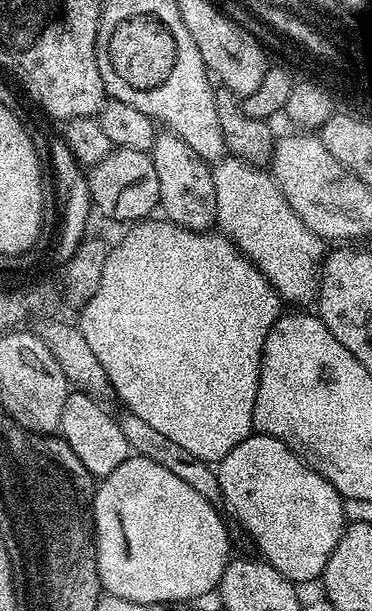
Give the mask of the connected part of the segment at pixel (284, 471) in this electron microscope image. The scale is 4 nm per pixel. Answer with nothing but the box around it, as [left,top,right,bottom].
[216,433,346,585]

